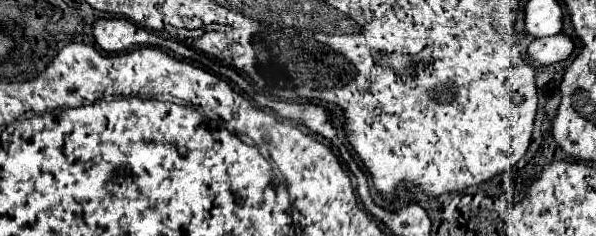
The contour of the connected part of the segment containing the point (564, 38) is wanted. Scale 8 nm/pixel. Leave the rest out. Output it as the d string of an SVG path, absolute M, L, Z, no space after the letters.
M565 33L541 37L529 45L529 59L539 65L551 65L567 59L573 53L573 49L575 49L575 43Z

